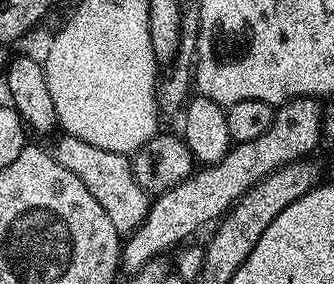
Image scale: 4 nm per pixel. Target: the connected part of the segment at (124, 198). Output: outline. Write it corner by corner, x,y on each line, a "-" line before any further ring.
59,135
54,138
55,146
50,146
49,152
65,171
73,171
85,187
89,187
89,195
101,203
101,211
109,215
109,223
121,235
129,235
142,223
147,214
149,195
137,183
131,170
128,154
117,151
105,151
93,147
93,143
85,143
85,139
77,139
70,135

